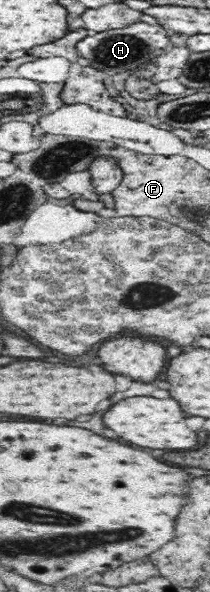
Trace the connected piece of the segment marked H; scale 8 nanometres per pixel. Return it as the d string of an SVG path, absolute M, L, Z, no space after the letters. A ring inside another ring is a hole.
M137 21L123 29L109 29L101 33L89 33L76 44L76 49L81 57L89 60L95 69L108 74L116 72L132 72L148 65L153 58L165 55L171 49L172 43L163 26L150 25Z

